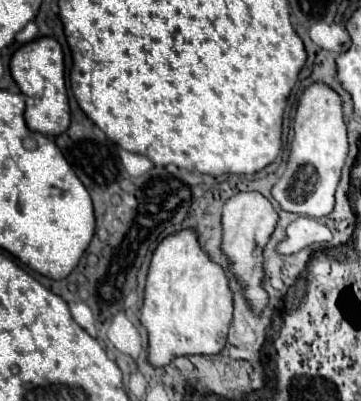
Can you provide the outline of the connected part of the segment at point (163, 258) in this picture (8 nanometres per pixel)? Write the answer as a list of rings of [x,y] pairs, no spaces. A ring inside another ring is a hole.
[[[194,230],[166,236],[154,250],[140,322],[148,332],[148,362],[154,368],[164,368],[178,356],[214,356],[224,348],[232,324],[232,292],[224,270],[208,260]]]

